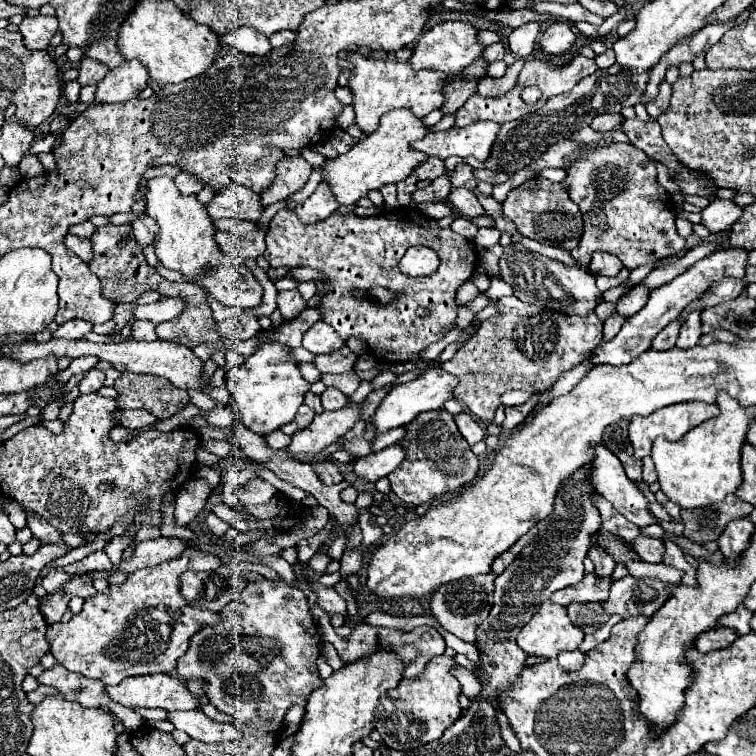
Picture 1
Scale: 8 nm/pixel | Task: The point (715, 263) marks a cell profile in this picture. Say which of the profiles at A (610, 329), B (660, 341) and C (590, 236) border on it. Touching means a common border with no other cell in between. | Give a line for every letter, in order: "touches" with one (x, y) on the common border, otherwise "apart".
A: touches (617, 333)
B: touches (661, 329)
C: apart

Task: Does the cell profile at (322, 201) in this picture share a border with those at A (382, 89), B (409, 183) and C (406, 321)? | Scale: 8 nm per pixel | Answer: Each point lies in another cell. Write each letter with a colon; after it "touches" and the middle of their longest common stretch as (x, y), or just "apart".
A: apart
B: apart
C: touches (311, 223)

